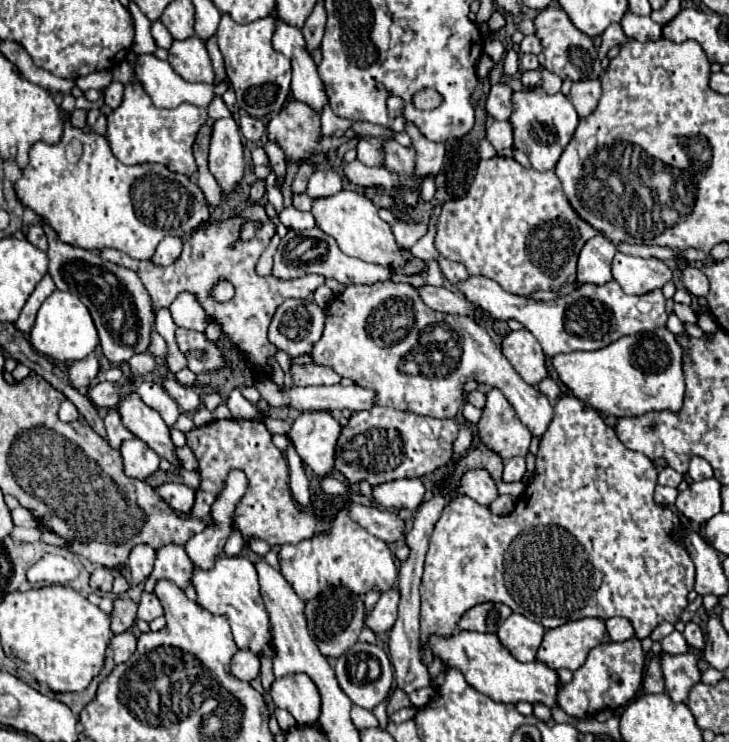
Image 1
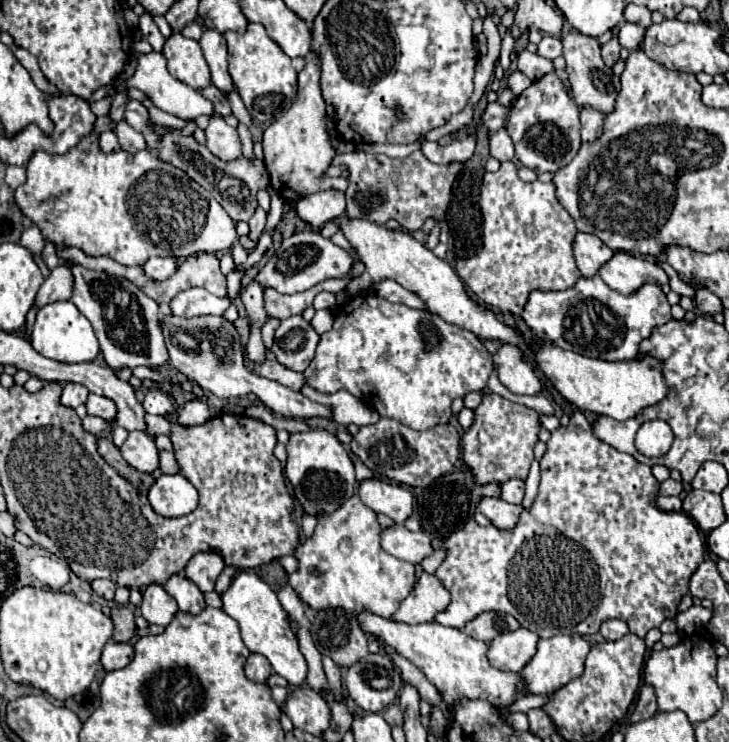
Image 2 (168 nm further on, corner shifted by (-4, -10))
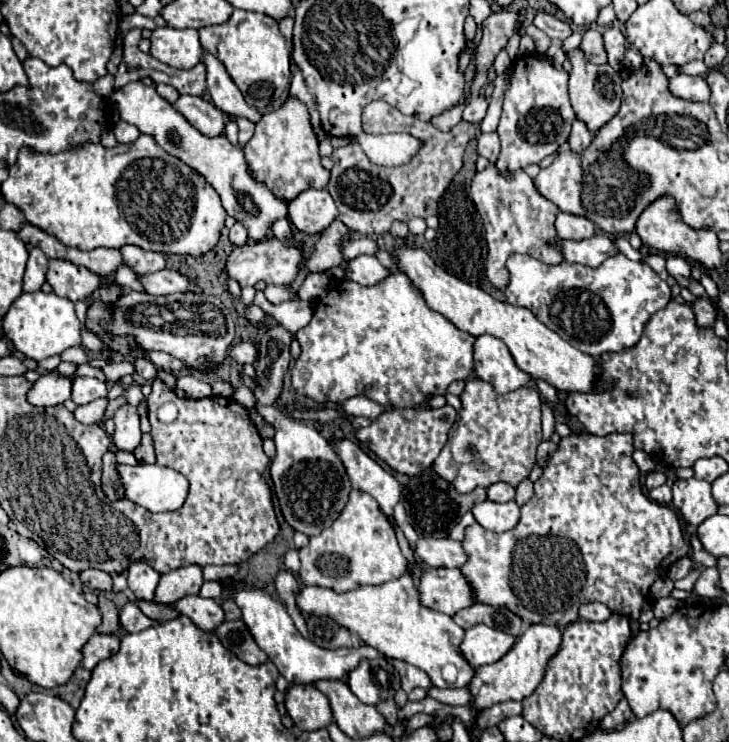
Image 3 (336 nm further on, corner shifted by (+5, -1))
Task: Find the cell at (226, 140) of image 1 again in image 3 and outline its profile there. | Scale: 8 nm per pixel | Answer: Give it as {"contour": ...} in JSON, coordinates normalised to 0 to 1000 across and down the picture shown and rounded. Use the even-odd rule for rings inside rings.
{"contour":[[[248,127],[237,146],[251,154],[262,170],[267,170],[281,183],[303,183],[309,175],[306,151],[292,143],[289,135],[278,135],[278,129],[257,129]]]}

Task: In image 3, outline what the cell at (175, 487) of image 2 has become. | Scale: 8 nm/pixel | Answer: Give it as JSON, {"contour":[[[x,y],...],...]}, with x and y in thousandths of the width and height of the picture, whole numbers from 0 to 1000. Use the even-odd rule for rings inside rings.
{"contour":[[[160,625],[158,628],[163,647],[171,658],[171,671],[207,687],[207,690],[229,690],[229,687],[243,687],[251,682],[254,671],[257,671],[257,644],[235,631],[224,631],[215,625],[188,625],[188,628],[171,628],[171,625]]]}

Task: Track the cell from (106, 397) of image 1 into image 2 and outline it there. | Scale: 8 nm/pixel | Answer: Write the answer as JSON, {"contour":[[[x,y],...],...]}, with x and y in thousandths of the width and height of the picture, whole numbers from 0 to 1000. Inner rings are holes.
{"contour":[[[123,530],[121,532],[121,540],[118,540],[118,549],[121,549],[121,559],[129,559],[129,562],[137,562],[143,567],[156,567],[159,562],[159,549],[151,538],[140,535],[140,532],[129,532]]]}

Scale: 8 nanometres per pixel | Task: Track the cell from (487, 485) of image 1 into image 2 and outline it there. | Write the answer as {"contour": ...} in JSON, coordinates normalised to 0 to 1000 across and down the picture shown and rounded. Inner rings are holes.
{"contour":[[[661,670],[656,678],[656,689],[661,689],[680,710],[702,713],[713,697],[716,681],[694,678],[686,670]]]}

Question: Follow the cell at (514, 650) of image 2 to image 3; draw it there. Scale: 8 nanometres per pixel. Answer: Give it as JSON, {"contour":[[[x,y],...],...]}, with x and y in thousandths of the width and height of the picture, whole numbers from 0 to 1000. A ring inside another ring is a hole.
{"contour":[[[660,841],[638,849],[638,860],[630,876],[649,900],[657,900],[663,895],[676,895],[684,887],[690,887],[701,876],[706,863],[709,860],[701,854],[693,854],[687,849],[676,849]]]}

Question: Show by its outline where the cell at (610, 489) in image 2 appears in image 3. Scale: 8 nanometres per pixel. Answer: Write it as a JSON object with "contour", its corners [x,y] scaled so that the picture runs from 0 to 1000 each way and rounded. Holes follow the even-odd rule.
{"contour":[[[783,585],[781,590],[772,590],[770,598],[767,598],[767,606],[753,615],[753,625],[745,633],[745,642],[734,650],[734,668],[715,685],[715,701],[712,701],[712,706],[704,714],[690,717],[690,720],[676,720],[676,717],[665,714],[657,706],[649,706],[649,709],[641,712],[641,722],[635,728],[635,736],[638,736],[641,747],[643,747],[643,755],[641,755],[641,760],[632,768],[635,768],[635,774],[641,776],[641,782],[649,790],[652,809],[663,811],[663,814],[674,814],[674,817],[693,817],[704,827],[709,827],[720,841],[759,841],[759,844],[772,846],[772,844],[778,844],[778,841],[783,841],[783,838],[789,838],[794,833],[791,822],[794,822],[794,817],[802,809],[805,811],[813,811],[813,809],[827,811],[827,814],[835,817],[838,825],[874,836],[877,827],[879,827],[879,817],[885,811],[885,803],[890,801],[893,787],[901,779],[915,776],[918,763],[923,757],[929,757],[931,752],[942,749],[945,736],[942,736],[942,730],[937,725],[937,714],[934,714],[929,690],[923,685],[912,682],[912,679],[896,677],[893,671],[888,671],[882,666],[879,650],[877,650],[877,631],[868,623],[866,612],[868,612],[868,588],[866,585],[835,585],[835,588],[827,588],[827,590],[811,588],[811,585],[808,588]]]}

